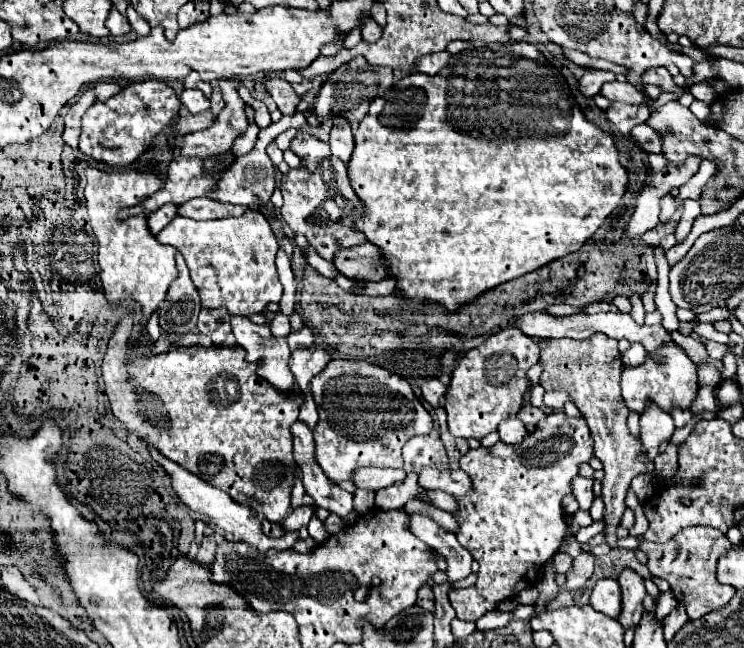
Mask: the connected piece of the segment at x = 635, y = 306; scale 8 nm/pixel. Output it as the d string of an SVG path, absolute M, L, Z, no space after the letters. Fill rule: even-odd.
M637 294L632 295L629 298L631 305L632 305L632 311L630 313L631 317L637 322L638 324L644 324L644 319L646 315L646 311L644 309L642 299Z

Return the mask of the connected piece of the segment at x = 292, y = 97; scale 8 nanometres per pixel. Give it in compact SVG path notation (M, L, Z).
M267 78L265 85L282 115L291 115L296 112L301 97L289 82L279 80L279 78L271 78L271 80Z

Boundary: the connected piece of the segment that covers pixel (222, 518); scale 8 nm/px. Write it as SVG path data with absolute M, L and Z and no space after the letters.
M149 446L149 452L151 452L153 460L157 460L159 464L163 464L163 468L167 470L167 474L171 476L171 480L173 480L173 490L175 490L175 494L179 496L179 500L181 500L183 504L187 504L191 510L195 510L195 512L207 516L207 518L215 524L215 532L221 534L225 540L231 540L231 542L245 542L245 544L249 544L249 546L255 546L259 552L267 552L269 549L285 551L291 548L298 540L298 531L286 532L282 537L276 539L265 536L265 534L261 532L261 522L259 522L259 518L255 518L247 506L235 504L235 502L231 500L231 496L227 496L223 490L219 490L219 488L207 484L205 480L199 480L199 476L187 472L185 468L181 468L181 466L175 464L175 462L163 458L155 448Z

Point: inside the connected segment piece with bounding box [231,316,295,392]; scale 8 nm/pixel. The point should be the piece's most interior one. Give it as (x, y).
(258, 341)

